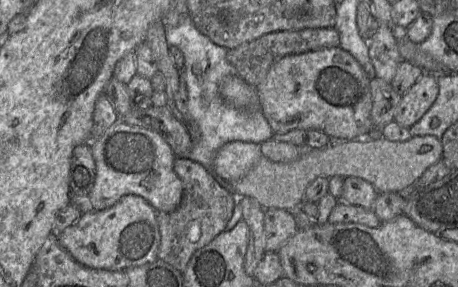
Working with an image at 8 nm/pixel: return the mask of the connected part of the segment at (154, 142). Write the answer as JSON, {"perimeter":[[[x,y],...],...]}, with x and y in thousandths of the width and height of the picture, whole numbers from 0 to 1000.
{"perimeter":[[[266,422],[234,449],[218,477],[197,484],[207,561],[207,634],[194,686],[207,735],[225,735],[269,683],[301,679],[343,739],[376,739],[400,686],[400,641],[380,596],[382,537],[343,460]]]}

